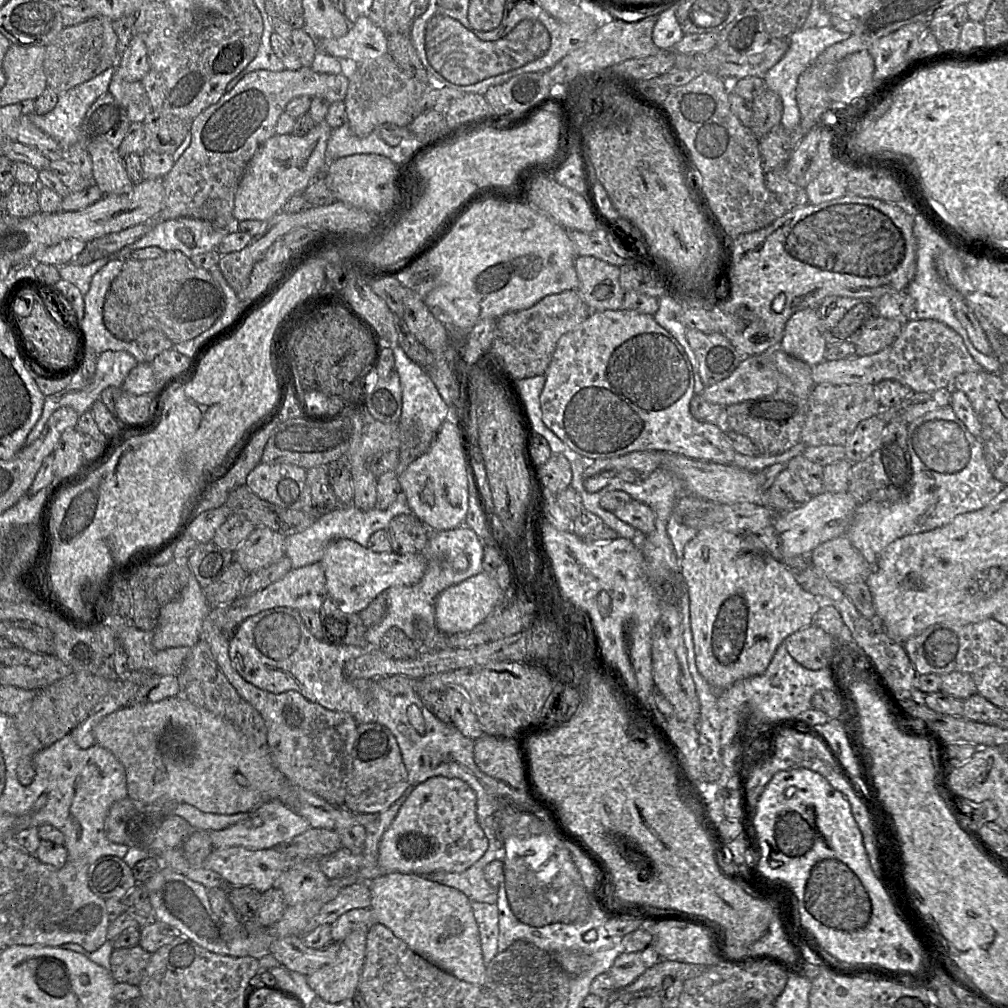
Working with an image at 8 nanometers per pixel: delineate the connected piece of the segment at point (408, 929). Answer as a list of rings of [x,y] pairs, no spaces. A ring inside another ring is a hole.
[[[386,873],[367,884],[371,893],[369,908],[377,923],[389,928],[428,962],[460,980],[483,987],[486,963],[479,928],[471,901],[464,893],[414,873]]]

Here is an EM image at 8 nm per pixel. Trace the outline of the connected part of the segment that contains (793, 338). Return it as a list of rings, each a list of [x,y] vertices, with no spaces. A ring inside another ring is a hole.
[[[814,308],[797,311],[789,318],[779,344],[785,353],[812,367],[825,360],[826,347],[822,320]]]

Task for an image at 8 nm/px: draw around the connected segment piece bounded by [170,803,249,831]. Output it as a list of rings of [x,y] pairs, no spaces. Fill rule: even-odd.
[[[181,803],[172,810],[173,816],[179,816],[185,819],[197,831],[214,831],[226,829],[242,820],[248,813],[237,813],[232,815],[221,815],[202,812],[196,807]]]

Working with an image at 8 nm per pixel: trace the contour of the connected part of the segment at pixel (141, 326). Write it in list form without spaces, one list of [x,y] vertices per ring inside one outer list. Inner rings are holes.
[[[165,251],[164,254],[157,258],[146,260],[126,258],[124,259],[124,265],[121,272],[117,275],[114,281],[115,292],[113,292],[112,295],[111,292],[109,292],[109,300],[106,304],[104,304],[101,316],[107,330],[111,332],[111,334],[113,334],[117,339],[122,341],[135,341],[143,332],[153,329],[168,337],[174,345],[179,344],[191,340],[211,328],[213,324],[222,316],[225,309],[225,298],[222,289],[211,276],[210,272],[203,268],[196,267],[191,259],[180,251]]]

